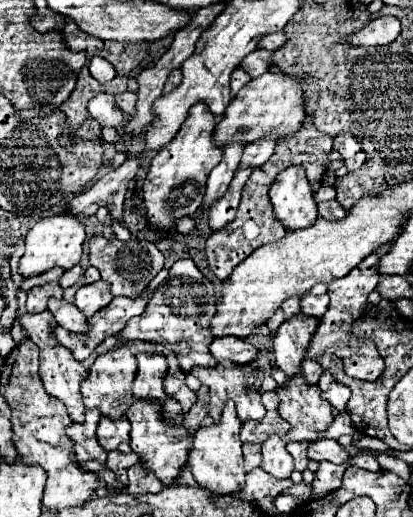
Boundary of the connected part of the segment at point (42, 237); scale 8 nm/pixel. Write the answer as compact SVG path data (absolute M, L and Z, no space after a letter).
M55 214L49 218L39 220L29 234L25 236L25 254L19 260L19 274L23 278L39 276L55 266L63 270L71 270L75 264L79 264L83 254L83 242L85 242L85 228L73 214Z

